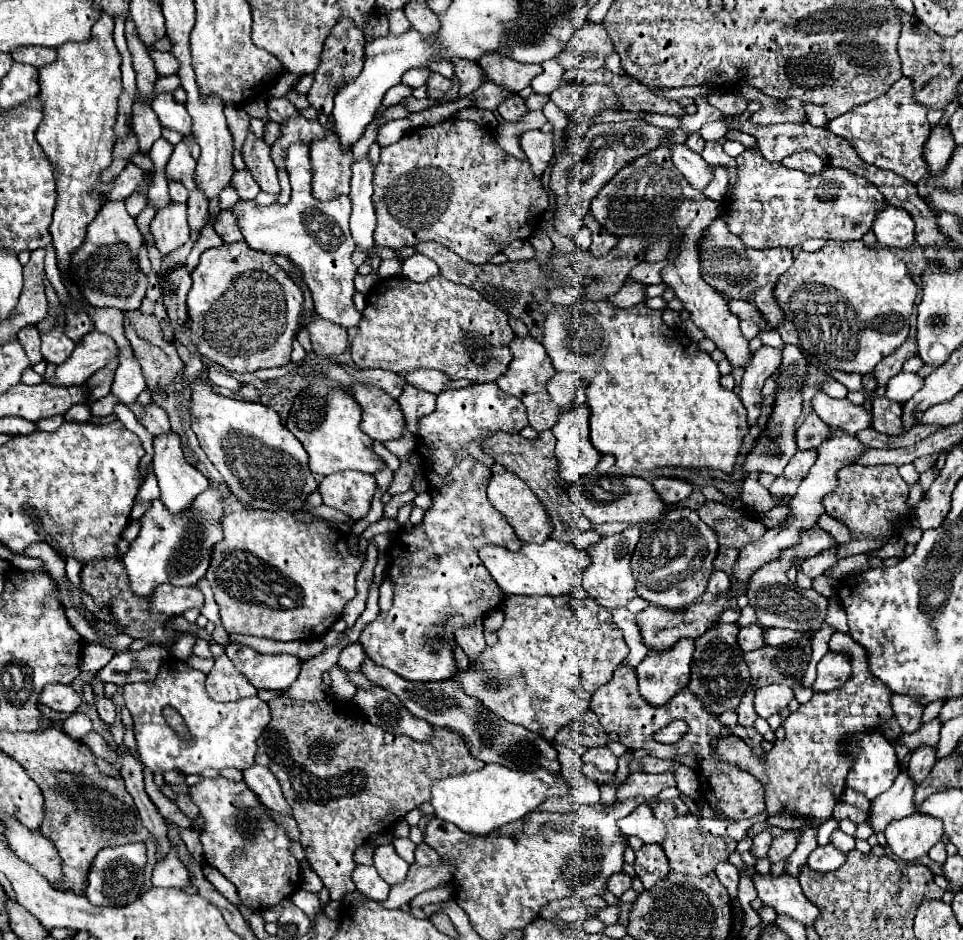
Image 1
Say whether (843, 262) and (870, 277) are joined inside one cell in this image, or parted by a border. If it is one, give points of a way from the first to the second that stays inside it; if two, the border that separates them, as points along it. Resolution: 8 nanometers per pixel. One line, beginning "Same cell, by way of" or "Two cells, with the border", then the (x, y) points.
Same cell, by way of (856, 272)

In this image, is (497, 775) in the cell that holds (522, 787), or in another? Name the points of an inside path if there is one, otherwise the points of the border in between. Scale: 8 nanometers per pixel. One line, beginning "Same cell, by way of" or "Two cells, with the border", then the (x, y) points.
Same cell, by way of (510, 781)

